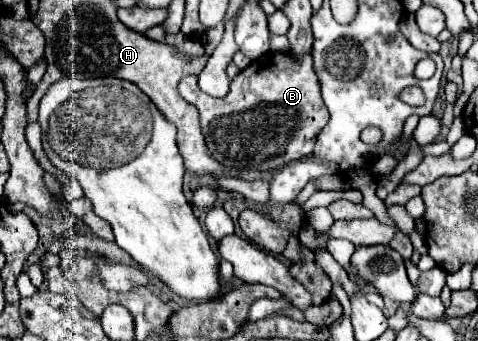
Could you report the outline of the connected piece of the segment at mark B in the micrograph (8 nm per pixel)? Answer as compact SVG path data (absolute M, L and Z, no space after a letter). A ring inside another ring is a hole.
M266 53L260 59L252 61L244 71L240 71L232 83L230 91L224 99L210 97L200 91L198 77L188 75L178 85L180 95L192 103L200 113L202 133L206 137L206 147L210 155L228 169L256 169L256 171L274 171L284 163L310 157L314 151L314 143L322 127L328 123L328 109L320 97L318 77L312 69L312 57L304 55L302 59L294 59L288 53Z

